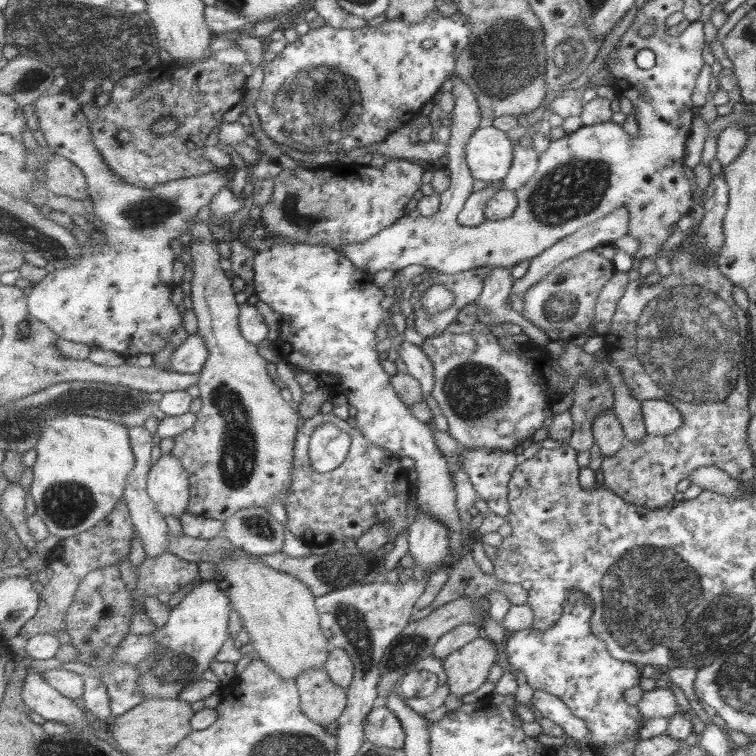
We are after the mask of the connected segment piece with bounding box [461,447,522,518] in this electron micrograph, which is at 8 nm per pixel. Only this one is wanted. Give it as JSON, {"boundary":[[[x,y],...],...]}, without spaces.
{"boundary":[[[465,447],[461,462],[472,477],[478,493],[487,501],[490,511],[502,517],[512,514],[510,487],[513,472],[522,460],[519,454],[502,449],[473,449]]]}

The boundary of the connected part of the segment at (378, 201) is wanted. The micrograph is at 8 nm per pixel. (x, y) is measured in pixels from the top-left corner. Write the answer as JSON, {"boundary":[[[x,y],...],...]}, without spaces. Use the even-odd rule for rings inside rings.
{"boundary":[[[394,158],[388,159],[383,169],[356,163],[285,169],[280,176],[274,178],[276,190],[272,200],[261,210],[262,222],[267,226],[269,235],[278,240],[286,238],[306,244],[332,245],[336,250],[340,250],[343,244],[363,243],[394,226],[408,214],[410,200],[420,197],[424,172],[426,170],[414,161]]]}

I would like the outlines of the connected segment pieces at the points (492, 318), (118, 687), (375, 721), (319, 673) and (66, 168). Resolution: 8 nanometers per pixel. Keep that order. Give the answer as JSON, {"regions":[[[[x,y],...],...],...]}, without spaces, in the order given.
{"regions":[[[[493,267],[493,271],[486,278],[486,290],[481,296],[479,319],[490,326],[498,323],[508,327],[508,323],[516,323],[530,340],[547,345],[550,342],[548,334],[526,318],[523,312],[510,305],[509,300],[514,288],[515,282],[509,268]]],[[[122,665],[110,669],[103,674],[102,679],[109,688],[111,707],[116,717],[126,715],[147,700],[141,689],[141,672],[137,665]]],[[[385,702],[374,707],[368,715],[366,736],[367,740],[388,748],[404,749],[407,743],[403,720]]],[[[326,668],[304,671],[297,683],[303,700],[303,709],[312,720],[325,727],[341,719],[349,705],[349,691],[339,685]]],[[[59,154],[47,162],[46,186],[60,196],[71,196],[78,200],[86,200],[91,196],[87,173],[80,165]]]]}

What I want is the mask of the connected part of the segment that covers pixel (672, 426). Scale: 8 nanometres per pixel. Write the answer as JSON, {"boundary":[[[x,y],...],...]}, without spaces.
{"boundary":[[[658,399],[641,401],[645,429],[654,436],[666,436],[674,432],[683,421],[680,411],[669,402]]]}

